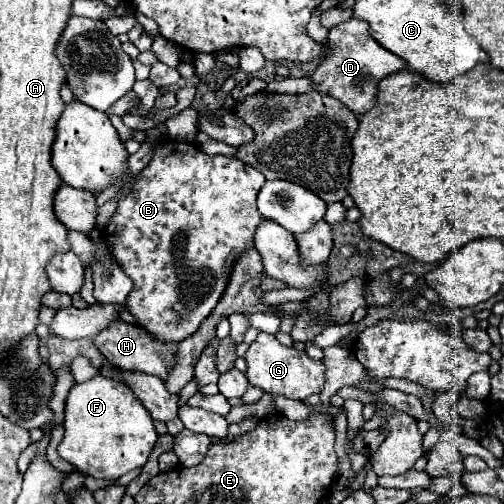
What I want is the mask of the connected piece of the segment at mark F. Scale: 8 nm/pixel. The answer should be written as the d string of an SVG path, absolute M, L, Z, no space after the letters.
M96 374L92 380L86 380L86 382L70 388L68 400L66 400L64 430L66 430L64 438L58 444L60 458L70 462L78 472L94 476L94 478L102 478L102 480L118 480L126 472L142 468L158 440L150 412L136 400L132 390L126 388L124 384L104 378L100 374Z

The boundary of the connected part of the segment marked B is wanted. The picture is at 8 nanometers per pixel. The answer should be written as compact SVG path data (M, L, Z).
M178 140L152 142L152 160L136 174L132 190L118 200L116 212L102 232L106 232L110 254L134 282L124 306L134 316L134 324L146 328L154 340L180 344L198 330L200 322L218 304L236 258L254 244L254 230L264 220L256 208L256 196L264 180L256 168L238 158L210 156L200 146Z

